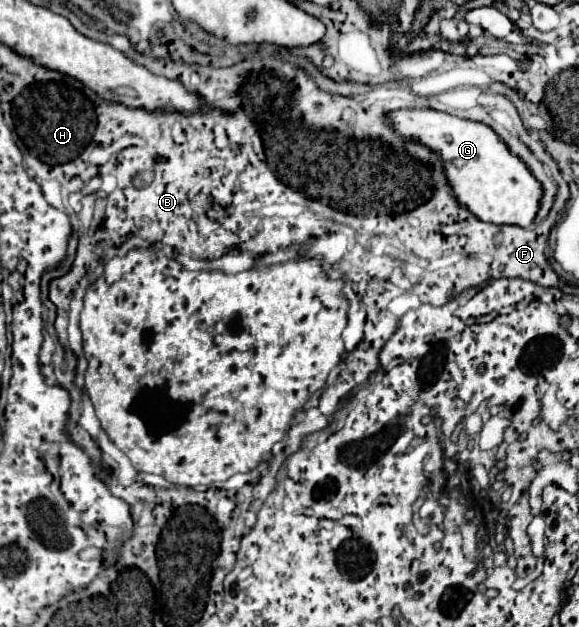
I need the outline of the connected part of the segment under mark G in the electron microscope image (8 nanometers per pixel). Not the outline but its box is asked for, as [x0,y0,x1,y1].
[387,108,541,228]

